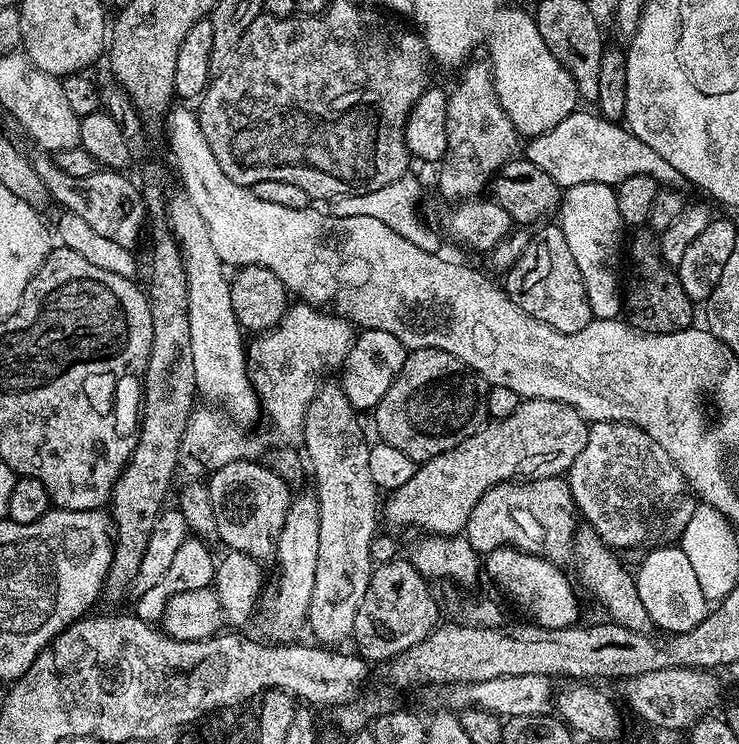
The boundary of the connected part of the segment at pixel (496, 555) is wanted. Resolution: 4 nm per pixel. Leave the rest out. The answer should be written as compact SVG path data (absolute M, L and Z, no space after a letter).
M511 546L495 548L487 553L484 572L529 615L540 628L564 629L577 625L580 614L576 594L563 573L564 570L551 560L530 555Z

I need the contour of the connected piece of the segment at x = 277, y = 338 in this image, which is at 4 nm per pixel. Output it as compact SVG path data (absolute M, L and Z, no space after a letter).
M296 302L269 332L259 333L253 339L256 341L247 345L250 375L263 411L276 423L282 435L299 437L303 433L310 402L322 387L320 375L343 369L353 339L353 325L344 317L311 304Z

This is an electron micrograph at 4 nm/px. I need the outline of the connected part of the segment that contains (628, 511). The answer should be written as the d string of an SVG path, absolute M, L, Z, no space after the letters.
M597 420L589 427L586 446L582 446L582 454L574 458L574 462L568 467L566 479L572 497L576 503L576 511L586 519L587 527L593 528L613 550L620 548L632 548L640 544L652 532L656 519L667 513L685 495L686 485L684 475L674 466L674 458L646 434L633 424L627 424L621 420Z

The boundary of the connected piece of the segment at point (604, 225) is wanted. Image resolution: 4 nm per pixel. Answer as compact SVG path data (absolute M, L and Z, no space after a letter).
M582 182L582 186L574 186L563 193L558 209L558 223L566 238L566 246L570 246L570 254L574 254L574 262L578 262L578 270L582 270L582 282L586 286L586 298L590 302L593 317L598 320L614 320L622 312L622 278L616 273L620 264L620 239L625 231L624 219L618 214L618 198L616 188L611 184L598 182Z

